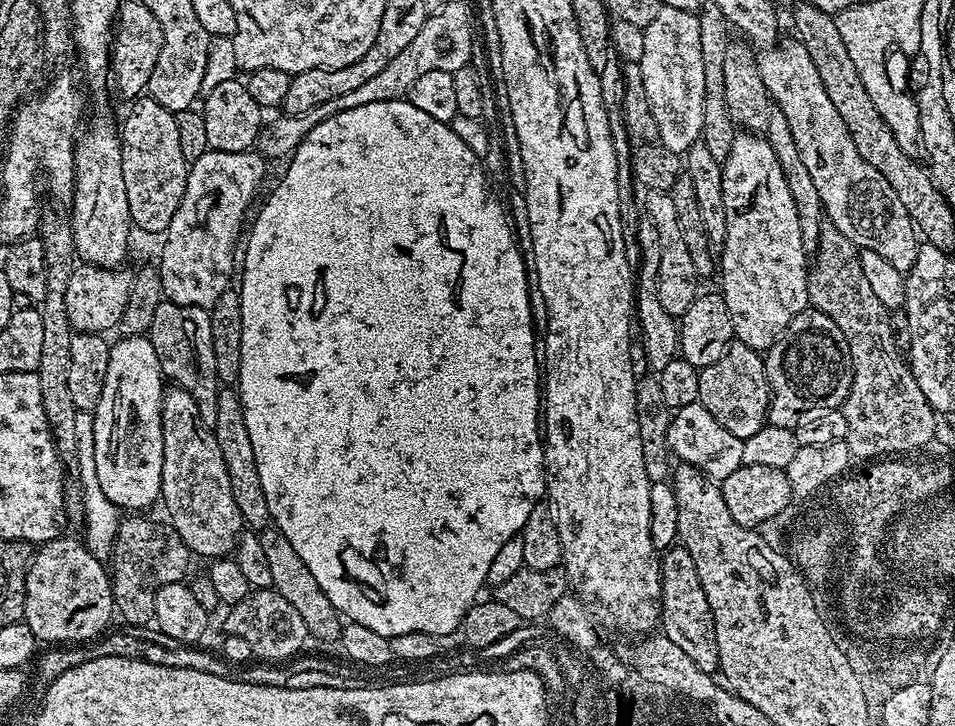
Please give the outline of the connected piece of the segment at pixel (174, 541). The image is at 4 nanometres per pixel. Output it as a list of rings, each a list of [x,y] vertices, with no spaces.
[[[132,514],[123,519],[112,546],[110,557],[110,579],[115,611],[128,624],[149,624],[154,620],[156,589],[167,584],[179,584],[188,572],[190,553],[186,542],[167,522],[155,524],[143,520],[143,515]]]

